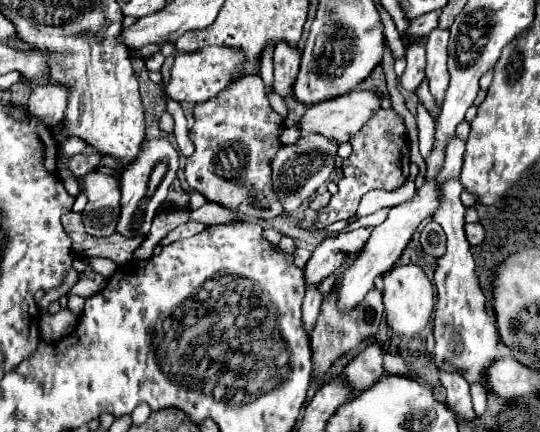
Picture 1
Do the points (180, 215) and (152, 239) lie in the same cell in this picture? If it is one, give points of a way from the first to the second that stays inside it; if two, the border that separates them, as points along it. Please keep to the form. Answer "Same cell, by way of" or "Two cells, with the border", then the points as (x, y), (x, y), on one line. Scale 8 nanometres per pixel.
Same cell, by way of (166, 227)

